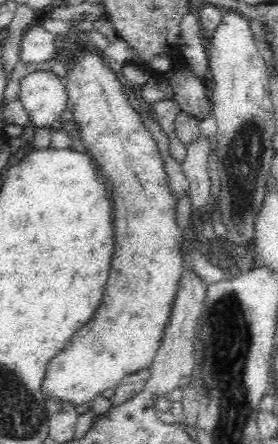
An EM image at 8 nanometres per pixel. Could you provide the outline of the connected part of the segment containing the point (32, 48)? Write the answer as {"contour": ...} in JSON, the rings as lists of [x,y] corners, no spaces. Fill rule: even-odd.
{"contour":[[[40,23],[27,28],[21,38],[18,63],[43,63],[53,55],[55,35],[47,32]]]}

